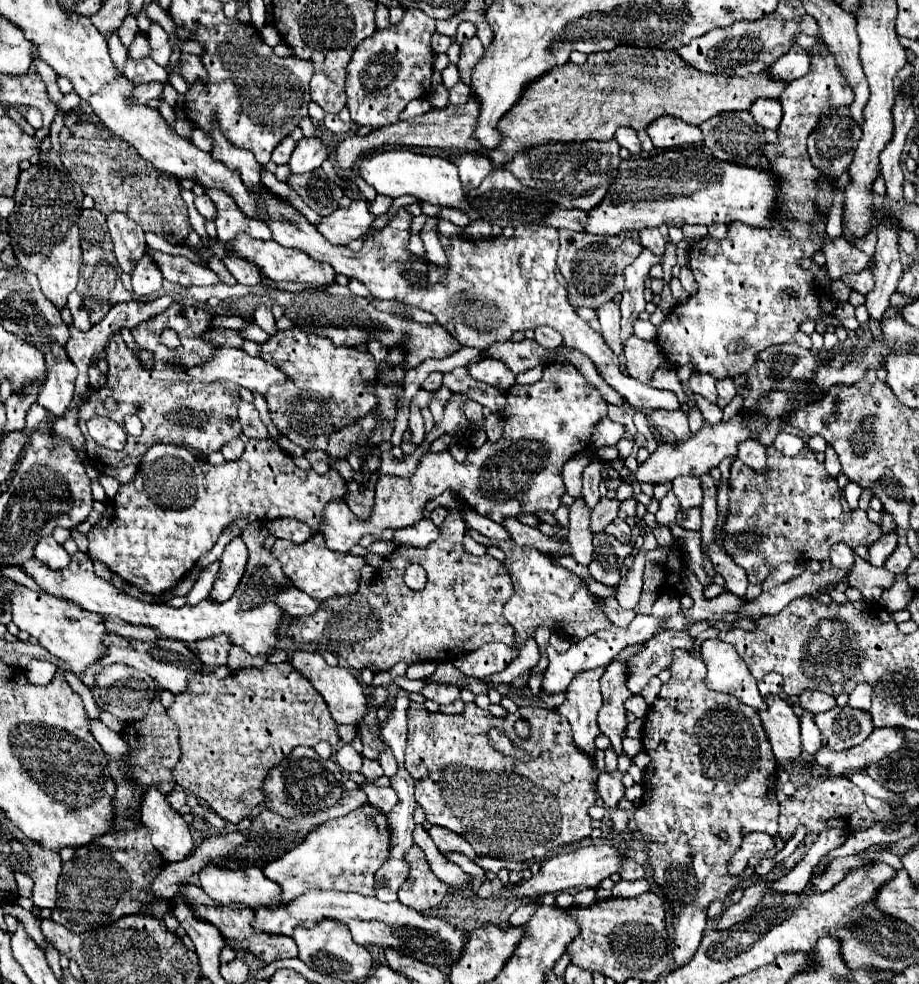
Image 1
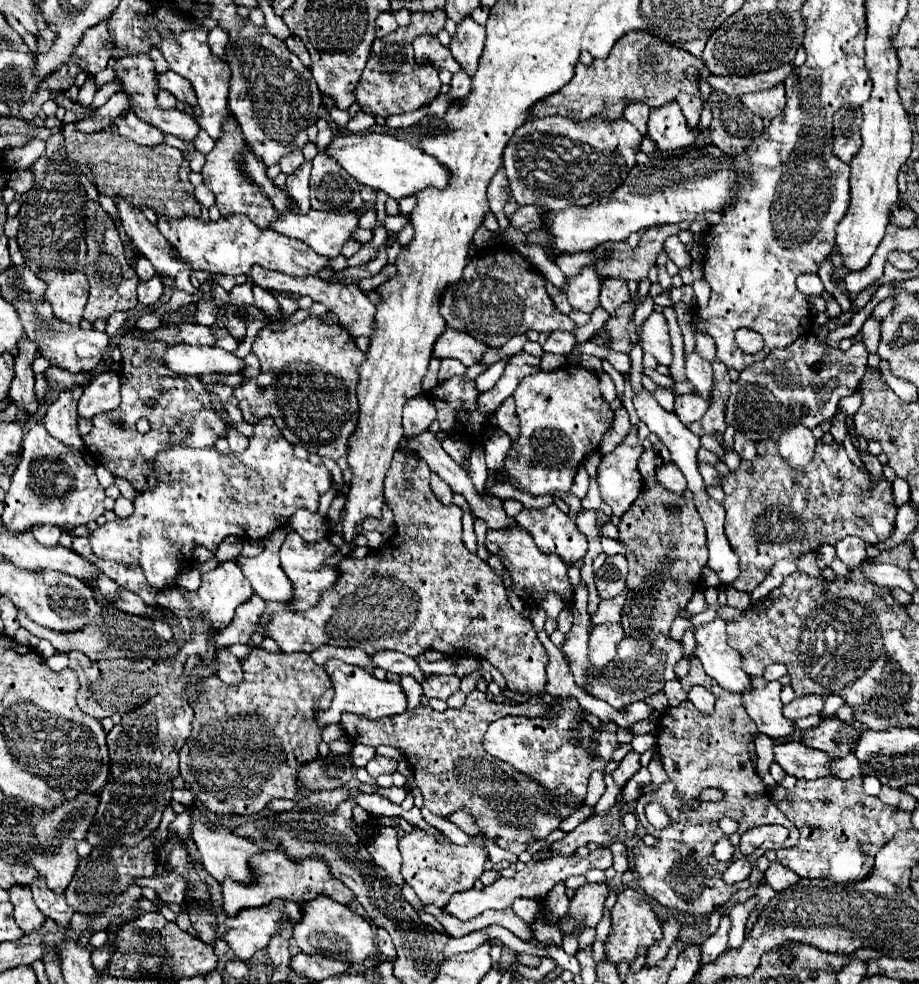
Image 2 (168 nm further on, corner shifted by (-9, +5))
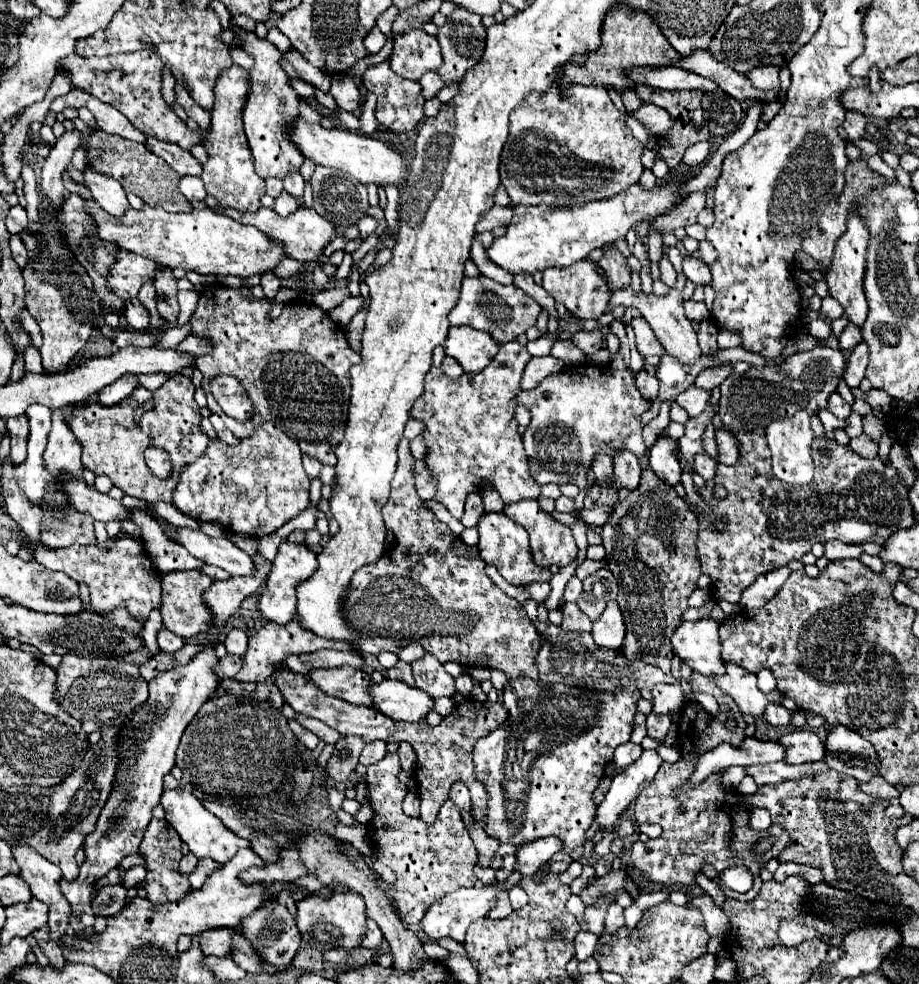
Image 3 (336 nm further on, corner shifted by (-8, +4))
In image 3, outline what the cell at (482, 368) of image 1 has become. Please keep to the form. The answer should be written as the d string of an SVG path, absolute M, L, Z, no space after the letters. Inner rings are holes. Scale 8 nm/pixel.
M547 355L547 357L531 357L531 361L525 365L523 377L521 377L521 389L533 389L537 387L547 375L559 373L565 369L565 363Z

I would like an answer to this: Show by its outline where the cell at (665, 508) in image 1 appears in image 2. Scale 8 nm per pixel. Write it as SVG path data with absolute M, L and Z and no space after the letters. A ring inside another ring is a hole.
M672 462L658 466L658 468L656 468L656 478L658 478L658 482L660 482L666 490L670 490L670 492L684 494L684 490L686 490L684 474L682 474L680 468L676 468L676 464L672 464Z

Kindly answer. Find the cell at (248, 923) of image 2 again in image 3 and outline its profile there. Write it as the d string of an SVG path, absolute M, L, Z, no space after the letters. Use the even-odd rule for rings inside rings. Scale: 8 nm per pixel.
M207 929L201 933L201 949L207 955L229 957L231 955L231 941L239 929Z

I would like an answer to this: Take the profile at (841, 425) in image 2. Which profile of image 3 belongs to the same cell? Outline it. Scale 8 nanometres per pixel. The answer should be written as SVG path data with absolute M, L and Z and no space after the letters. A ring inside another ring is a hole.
M833 393L833 395L829 397L827 409L829 409L837 419L847 419L847 417L851 415L851 407L849 407L849 403L847 403L839 393Z

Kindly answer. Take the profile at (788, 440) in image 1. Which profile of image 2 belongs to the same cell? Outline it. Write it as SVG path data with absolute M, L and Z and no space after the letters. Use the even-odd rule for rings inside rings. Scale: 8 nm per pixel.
M796 424L778 438L778 452L792 468L806 468L812 462L816 440L810 428Z

